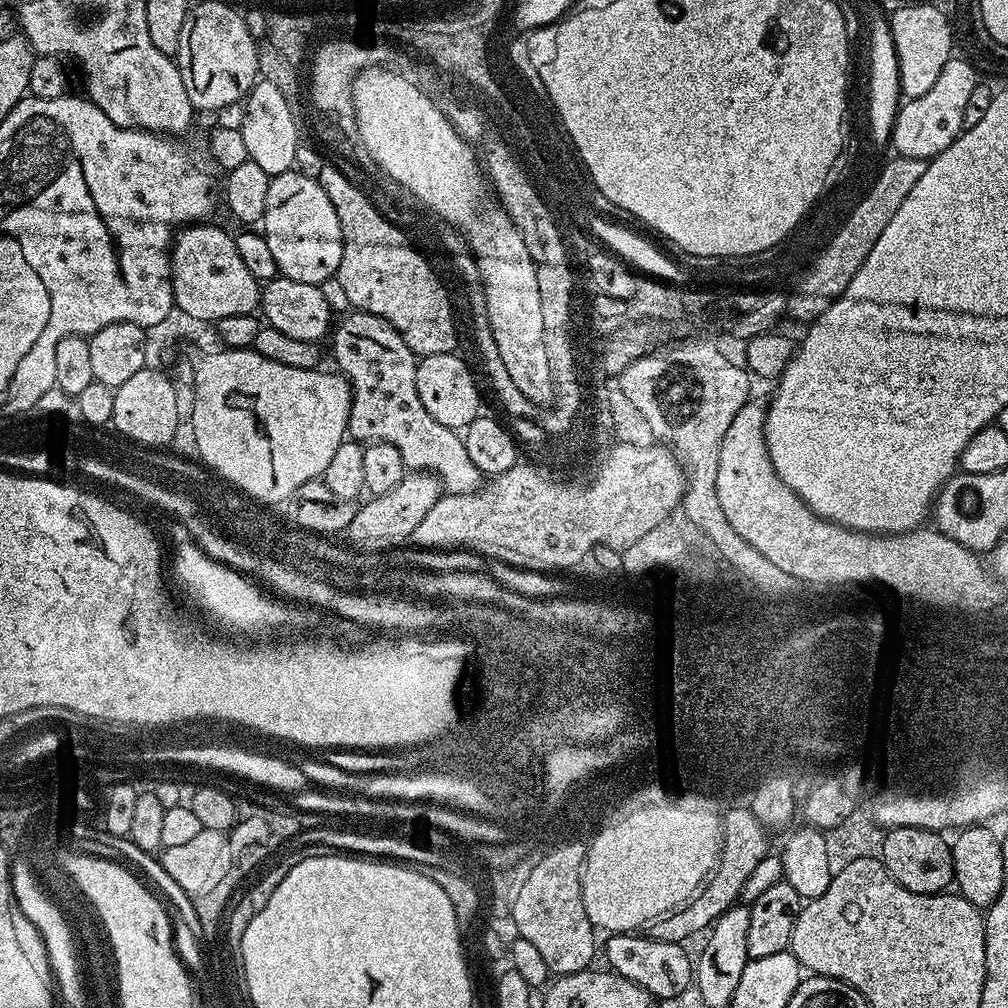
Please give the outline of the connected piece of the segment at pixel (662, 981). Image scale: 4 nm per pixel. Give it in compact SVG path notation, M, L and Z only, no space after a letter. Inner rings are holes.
M613 933L605 939L607 942L605 946L603 943L602 952L606 954L609 969L642 986L658 1000L669 1000L690 988L694 982L694 964L686 954L686 948L640 935L644 934Z

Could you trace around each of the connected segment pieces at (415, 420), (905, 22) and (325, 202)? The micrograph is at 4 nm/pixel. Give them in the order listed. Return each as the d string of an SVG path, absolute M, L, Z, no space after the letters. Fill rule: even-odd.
M353 311L351 315L332 336L335 367L352 388L347 435L361 442L390 442L390 446L398 446L405 469L431 472L447 495L476 491L481 487L482 473L470 462L463 435L455 428L442 426L422 406L416 381L418 357L402 342L402 334L390 322L369 312Z
M908 4L890 16L897 62L900 67L900 91L909 100L918 98L934 86L942 66L952 59L952 28L940 8L932 4Z
M295 170L271 177L266 190L262 231L274 254L279 275L294 282L321 286L327 285L327 280L331 281L335 277L338 262L342 262L342 226L338 226L338 214L334 214L334 205L330 202L330 198L326 198L326 190L322 190L317 177L307 176Z

